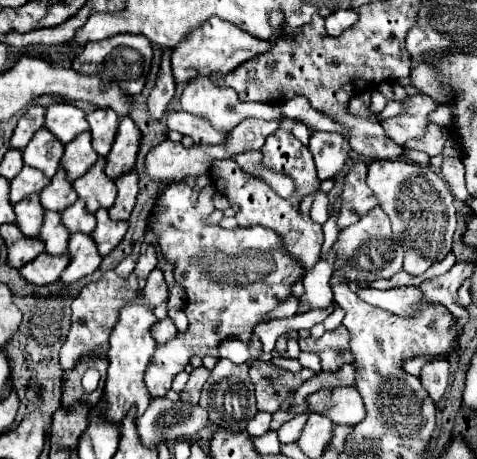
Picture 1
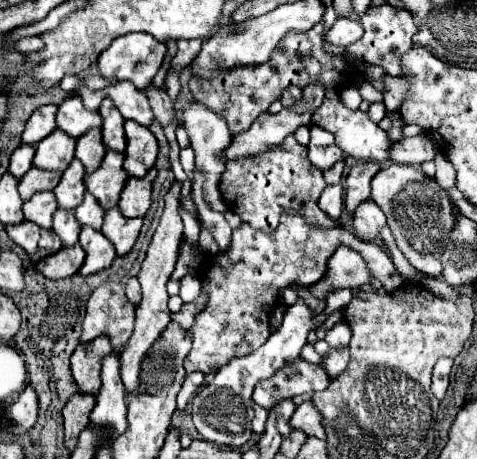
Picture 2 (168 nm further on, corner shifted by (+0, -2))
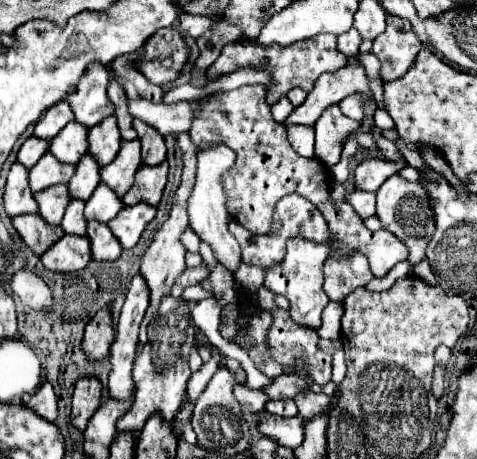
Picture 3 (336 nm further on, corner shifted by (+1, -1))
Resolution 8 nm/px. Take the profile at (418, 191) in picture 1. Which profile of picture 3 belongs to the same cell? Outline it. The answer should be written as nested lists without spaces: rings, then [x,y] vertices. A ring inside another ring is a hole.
[[[392,175],[378,191],[378,219],[382,223],[382,229],[394,233],[398,239],[402,239],[402,243],[406,243],[408,251],[410,251],[410,263],[418,263],[426,257],[426,245],[430,241],[430,237],[434,235],[434,217],[432,217],[432,209],[428,205],[428,195],[426,189],[422,187],[422,183],[410,183],[406,179],[402,179],[400,175]]]

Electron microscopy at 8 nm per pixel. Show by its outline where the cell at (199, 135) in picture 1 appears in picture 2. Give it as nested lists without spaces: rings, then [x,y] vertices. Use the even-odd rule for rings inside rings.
[[[149,86],[147,90],[147,98],[149,98],[149,104],[151,104],[151,110],[155,114],[155,118],[159,120],[159,124],[165,128],[169,126],[169,122],[177,120],[177,112],[173,108],[173,100],[169,98],[169,94],[163,90],[163,88],[153,88]]]

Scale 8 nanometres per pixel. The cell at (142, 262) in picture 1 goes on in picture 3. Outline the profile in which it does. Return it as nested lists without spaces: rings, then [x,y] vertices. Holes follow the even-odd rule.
[[[180,133],[180,135],[178,135],[178,145],[180,145],[180,149],[182,149],[182,153],[184,153],[182,183],[180,183],[180,187],[178,187],[178,191],[176,191],[176,195],[174,195],[174,203],[172,203],[170,217],[168,217],[168,221],[158,229],[158,233],[154,235],[154,241],[152,241],[150,247],[146,249],[146,253],[144,253],[144,257],[142,257],[142,267],[140,267],[140,273],[144,275],[144,279],[146,279],[148,287],[150,287],[150,307],[148,307],[146,319],[142,321],[142,327],[140,327],[140,341],[142,341],[142,345],[144,345],[144,341],[146,341],[146,327],[148,327],[148,323],[154,319],[154,315],[156,315],[160,303],[162,303],[162,297],[164,297],[166,293],[170,293],[170,289],[172,289],[176,277],[186,269],[186,265],[184,265],[184,253],[186,253],[186,249],[184,249],[184,245],[180,243],[180,235],[182,235],[182,231],[188,227],[186,203],[188,203],[188,197],[190,197],[192,189],[194,189],[194,179],[196,179],[196,153],[198,153],[198,147],[192,143],[192,139],[190,139],[188,133]]]

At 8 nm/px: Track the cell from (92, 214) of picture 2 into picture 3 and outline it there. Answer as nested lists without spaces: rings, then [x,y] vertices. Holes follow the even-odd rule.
[[[100,183],[94,191],[94,195],[86,201],[86,209],[84,215],[88,221],[96,219],[100,223],[108,223],[110,219],[114,219],[126,205],[122,203],[122,199],[106,185]]]

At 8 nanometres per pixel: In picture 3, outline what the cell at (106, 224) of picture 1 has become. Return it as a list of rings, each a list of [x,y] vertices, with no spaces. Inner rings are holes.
[[[138,203],[138,205],[132,205],[132,207],[124,207],[108,223],[108,227],[118,237],[120,245],[124,249],[132,249],[138,243],[138,239],[140,239],[142,231],[146,229],[146,225],[154,219],[156,211],[158,209],[152,207],[150,203]]]

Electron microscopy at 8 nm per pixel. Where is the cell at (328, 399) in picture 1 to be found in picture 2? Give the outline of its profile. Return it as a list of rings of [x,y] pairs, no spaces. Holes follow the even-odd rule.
[[[311,400],[297,406],[297,410],[291,418],[291,426],[307,432],[309,436],[317,436],[317,438],[323,438],[323,440],[327,436],[325,424],[323,424],[323,414],[319,412],[319,408],[315,408],[315,404]]]

